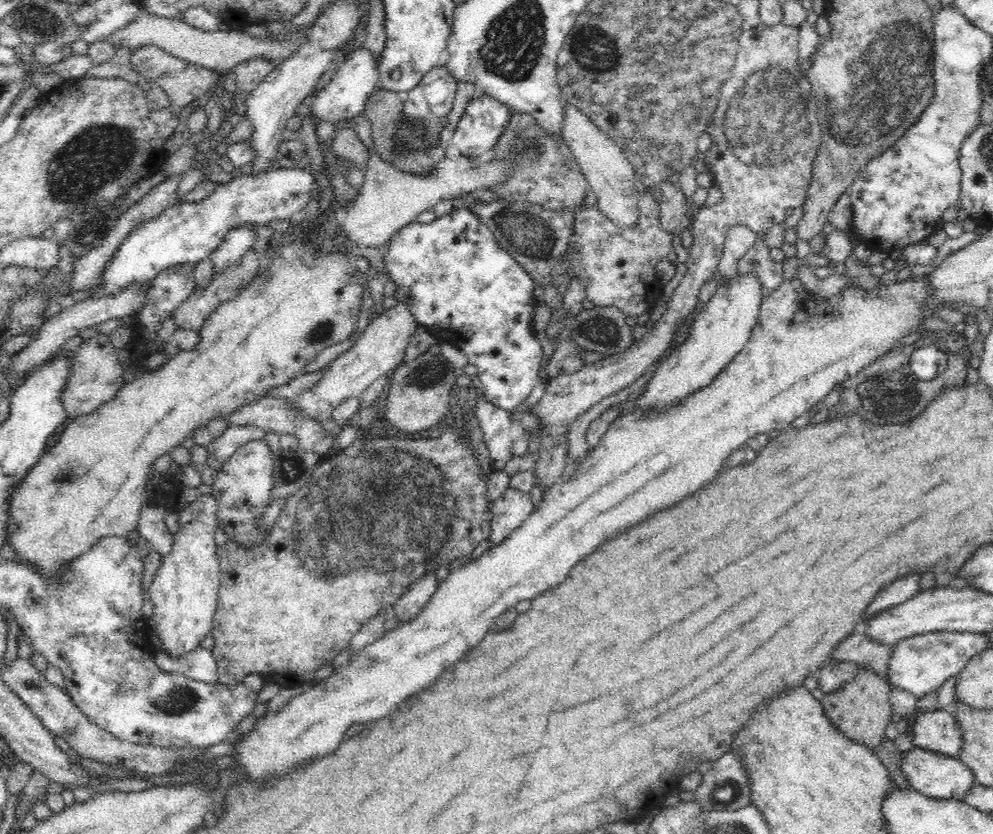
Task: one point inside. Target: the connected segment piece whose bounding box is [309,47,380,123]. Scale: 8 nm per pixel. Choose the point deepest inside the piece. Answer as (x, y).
(357, 78)

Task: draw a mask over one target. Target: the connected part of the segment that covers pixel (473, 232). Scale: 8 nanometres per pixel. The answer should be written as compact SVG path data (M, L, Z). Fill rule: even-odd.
M454 208L449 214L436 217L431 223L422 224L418 221L412 221L403 226L397 233L394 233L383 250L384 262L389 270L389 278L397 284L394 297L400 304L405 304L408 310L415 316L419 325L424 326L438 341L445 340L453 346L458 347L468 357L469 363L477 366L477 374L480 382L482 382L482 396L486 401L498 408L507 411L514 410L518 404L525 402L530 391L536 386L539 377L540 362L544 360L544 350L540 346L540 342L536 339L532 322L536 312L536 305L539 301L534 296L536 286L533 278L512 258L512 255L496 240L493 232L488 228L486 223L478 219L467 208Z

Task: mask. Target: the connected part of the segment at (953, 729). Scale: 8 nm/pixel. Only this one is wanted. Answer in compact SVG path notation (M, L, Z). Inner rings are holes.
M951 709L919 712L908 733L914 745L960 759L962 729Z

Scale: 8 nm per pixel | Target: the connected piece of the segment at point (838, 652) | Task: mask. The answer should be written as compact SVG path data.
M852 632L840 641L834 652L830 654L829 660L855 662L860 666L867 667L889 682L888 664L890 664L893 649L892 644L868 640L865 633Z

